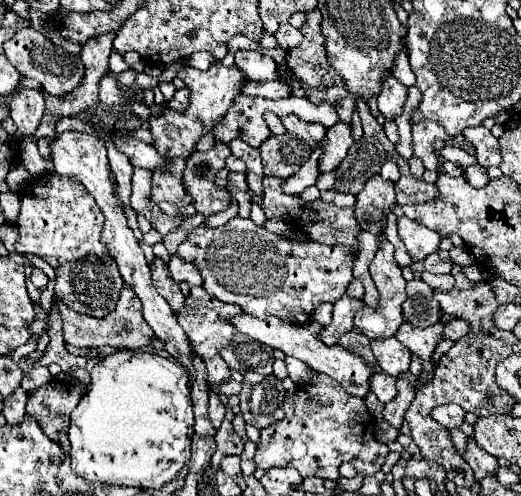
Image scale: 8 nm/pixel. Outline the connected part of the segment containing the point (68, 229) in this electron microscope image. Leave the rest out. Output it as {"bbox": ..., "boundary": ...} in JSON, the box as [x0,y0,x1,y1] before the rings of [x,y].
{"bbox":[16,173,106,267],"boundary":[[[50,173],[28,181],[28,185],[20,195],[20,201],[22,209],[16,221],[16,227],[20,229],[20,239],[16,243],[16,249],[20,253],[38,255],[44,261],[48,261],[52,267],[80,259],[82,255],[90,253],[106,255],[106,247],[102,247],[100,243],[104,215],[96,205],[94,197],[90,197],[82,185],[58,173]]]}

